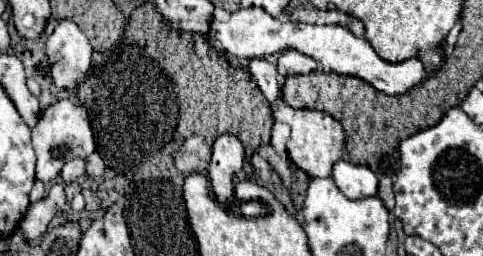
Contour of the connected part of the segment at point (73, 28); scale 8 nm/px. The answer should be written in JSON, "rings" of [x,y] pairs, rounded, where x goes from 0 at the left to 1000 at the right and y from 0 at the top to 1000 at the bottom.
{"rings":[[[143,74],[114,98],[114,191],[130,191],[130,293],[110,293],[110,324],[126,348],[151,348],[188,254],[188,176],[172,121]]]}

